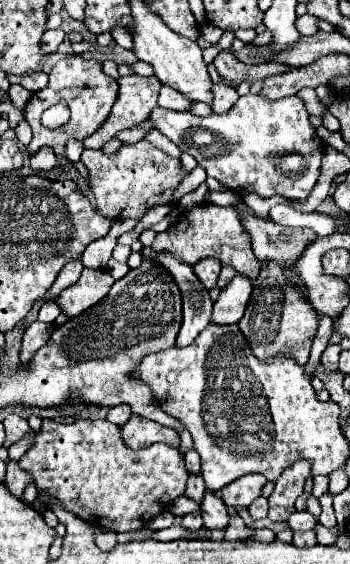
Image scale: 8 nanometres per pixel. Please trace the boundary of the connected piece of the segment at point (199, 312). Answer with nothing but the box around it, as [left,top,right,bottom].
[142,247,212,347]

